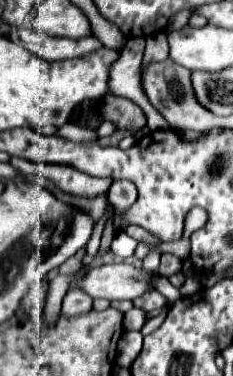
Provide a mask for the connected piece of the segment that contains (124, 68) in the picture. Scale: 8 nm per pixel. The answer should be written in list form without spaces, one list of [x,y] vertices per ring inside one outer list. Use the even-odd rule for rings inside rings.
[[[129,38],[123,50],[119,52],[119,58],[109,68],[109,82],[107,82],[107,94],[109,96],[123,96],[139,104],[147,116],[149,130],[161,130],[169,128],[169,124],[163,120],[159,112],[149,104],[145,94],[141,94],[141,82],[139,82],[139,66],[145,50],[145,38]]]

